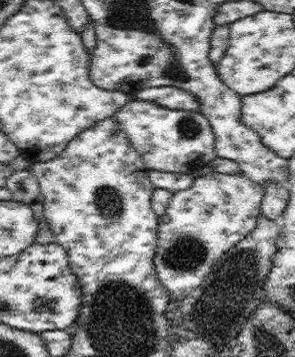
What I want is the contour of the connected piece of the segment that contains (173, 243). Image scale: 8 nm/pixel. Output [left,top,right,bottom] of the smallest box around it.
[154,172,264,300]

